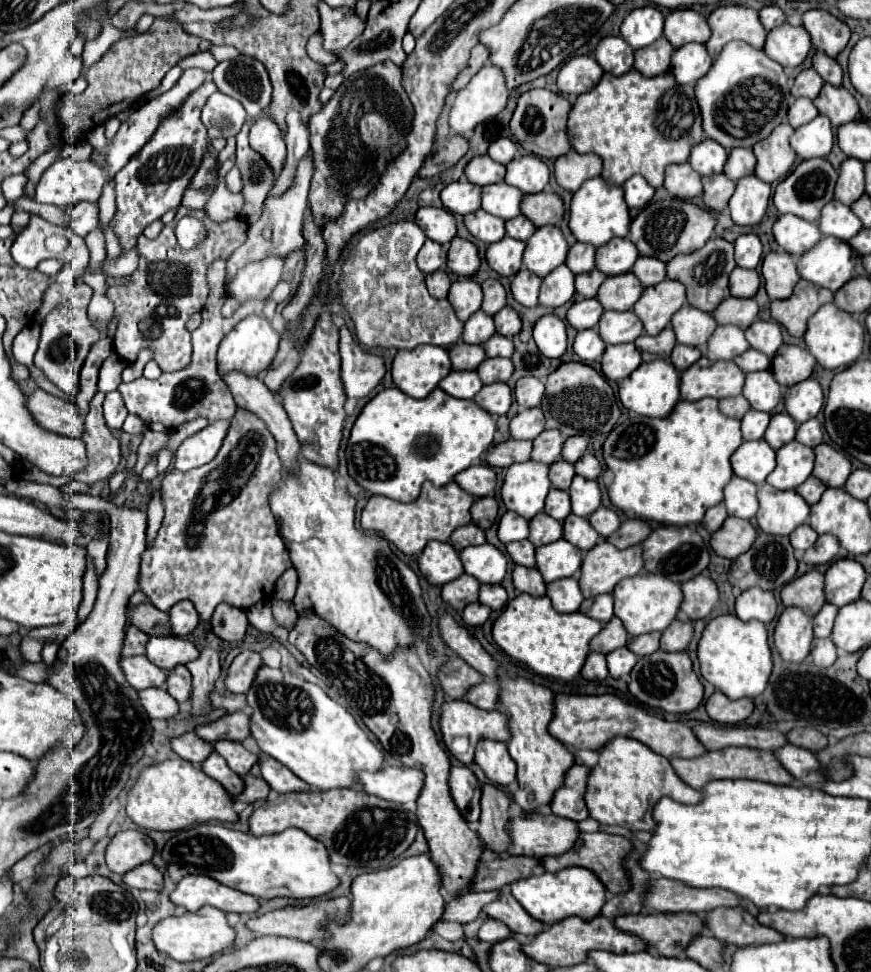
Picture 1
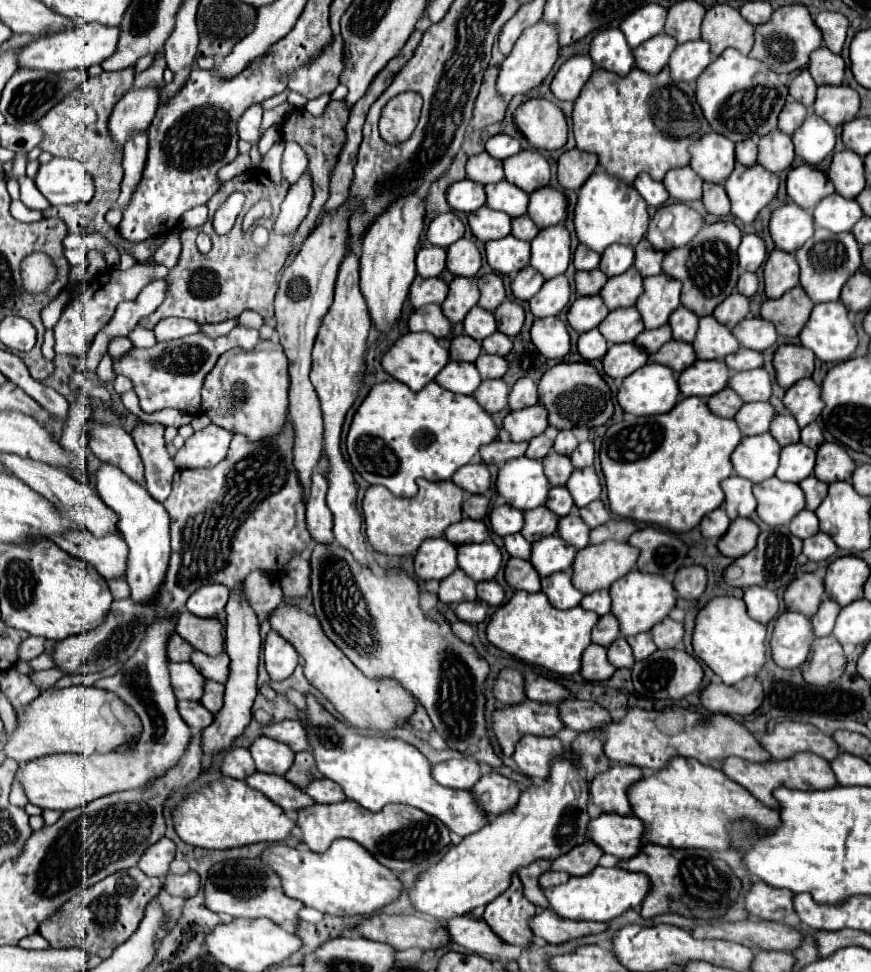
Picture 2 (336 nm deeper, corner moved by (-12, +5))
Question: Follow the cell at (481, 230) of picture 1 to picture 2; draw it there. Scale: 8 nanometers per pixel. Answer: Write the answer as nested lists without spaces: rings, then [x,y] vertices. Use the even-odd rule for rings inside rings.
[[[481,206],[479,210],[471,212],[469,226],[481,242],[499,240],[511,234],[511,218],[505,212],[491,210],[489,206]]]

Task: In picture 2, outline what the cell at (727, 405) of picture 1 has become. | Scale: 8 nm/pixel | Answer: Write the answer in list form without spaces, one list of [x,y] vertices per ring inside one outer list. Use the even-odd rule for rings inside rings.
[[[729,386],[723,388],[719,394],[713,394],[709,398],[711,412],[717,414],[717,416],[723,416],[723,418],[733,418],[739,412],[741,406],[743,406],[741,396],[733,388],[729,388]]]

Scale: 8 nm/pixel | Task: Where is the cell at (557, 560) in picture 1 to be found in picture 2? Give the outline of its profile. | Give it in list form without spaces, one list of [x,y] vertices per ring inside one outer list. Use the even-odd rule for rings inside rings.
[[[553,534],[533,544],[531,564],[541,576],[551,576],[555,572],[569,570],[575,560],[575,554],[577,550],[573,546],[569,546],[567,542],[563,542],[563,538]]]

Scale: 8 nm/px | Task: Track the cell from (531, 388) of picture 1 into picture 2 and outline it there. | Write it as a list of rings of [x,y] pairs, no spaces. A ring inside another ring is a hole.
[[[521,378],[509,394],[509,406],[511,410],[521,410],[527,406],[533,406],[539,402],[539,388],[537,382],[531,378]]]

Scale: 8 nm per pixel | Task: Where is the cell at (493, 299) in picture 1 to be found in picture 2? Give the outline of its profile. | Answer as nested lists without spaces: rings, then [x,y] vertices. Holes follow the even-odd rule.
[[[485,274],[479,278],[479,290],[481,290],[481,300],[479,306],[485,310],[495,310],[503,300],[505,300],[505,286],[499,274]]]

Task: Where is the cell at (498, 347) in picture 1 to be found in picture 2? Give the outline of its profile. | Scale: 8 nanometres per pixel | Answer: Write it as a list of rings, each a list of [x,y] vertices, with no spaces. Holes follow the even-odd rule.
[[[495,332],[491,336],[487,336],[483,342],[481,342],[483,350],[487,354],[499,354],[499,356],[505,356],[507,352],[511,352],[511,346],[513,346],[513,340],[501,332]]]

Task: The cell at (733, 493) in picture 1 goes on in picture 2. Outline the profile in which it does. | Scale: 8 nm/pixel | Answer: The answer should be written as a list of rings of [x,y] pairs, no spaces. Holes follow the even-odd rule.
[[[729,476],[721,482],[721,488],[725,492],[725,510],[731,520],[739,516],[751,516],[755,512],[755,496],[751,492],[753,484],[749,480],[743,480],[741,476]]]

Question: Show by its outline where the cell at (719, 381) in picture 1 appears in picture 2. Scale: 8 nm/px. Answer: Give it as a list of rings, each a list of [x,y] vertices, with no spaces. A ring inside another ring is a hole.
[[[697,360],[681,372],[679,390],[683,396],[709,398],[721,392],[731,378],[731,370],[723,360]]]

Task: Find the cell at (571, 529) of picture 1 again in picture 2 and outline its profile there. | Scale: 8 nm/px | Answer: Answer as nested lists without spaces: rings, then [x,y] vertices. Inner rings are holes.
[[[573,508],[571,514],[563,516],[559,520],[557,526],[557,534],[571,546],[575,546],[577,550],[589,546],[589,532],[591,528],[583,522],[583,518],[579,516],[579,508]]]

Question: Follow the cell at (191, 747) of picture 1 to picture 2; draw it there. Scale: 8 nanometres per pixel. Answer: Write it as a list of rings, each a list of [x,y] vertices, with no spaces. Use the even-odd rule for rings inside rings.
[[[227,748],[223,752],[223,762],[221,762],[221,772],[225,776],[245,780],[249,774],[255,772],[255,764],[251,758],[251,752],[245,748]]]

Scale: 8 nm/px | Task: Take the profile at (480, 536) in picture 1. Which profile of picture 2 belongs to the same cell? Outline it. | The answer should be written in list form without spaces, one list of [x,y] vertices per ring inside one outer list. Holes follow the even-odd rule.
[[[463,518],[457,524],[451,524],[445,530],[445,538],[451,544],[469,544],[469,542],[485,542],[489,538],[489,530],[481,520],[471,520],[471,518]]]

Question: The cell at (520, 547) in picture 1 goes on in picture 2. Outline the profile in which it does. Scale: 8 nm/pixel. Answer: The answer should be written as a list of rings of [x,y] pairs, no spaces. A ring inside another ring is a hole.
[[[511,534],[511,536],[505,536],[503,540],[505,540],[505,550],[511,556],[529,560],[529,556],[531,556],[531,544],[521,534]]]

